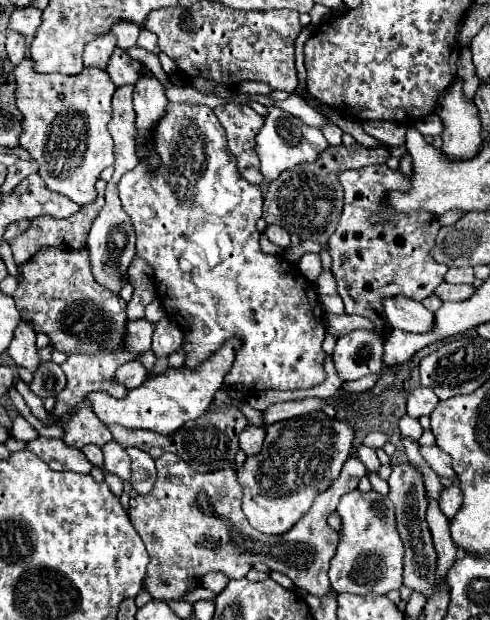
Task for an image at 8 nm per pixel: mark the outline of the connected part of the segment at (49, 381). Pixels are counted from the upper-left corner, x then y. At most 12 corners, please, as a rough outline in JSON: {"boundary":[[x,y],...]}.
{"boundary":[[54,362],[34,372],[28,388],[42,400],[66,386],[62,368]]}

